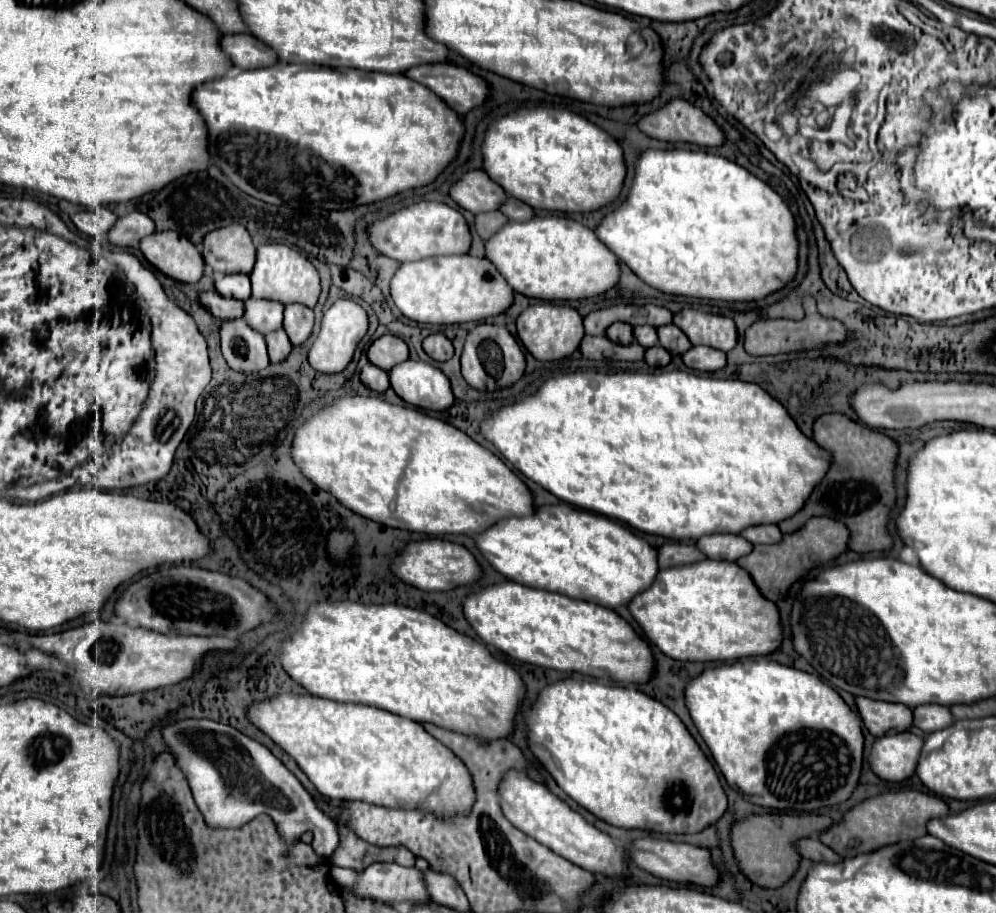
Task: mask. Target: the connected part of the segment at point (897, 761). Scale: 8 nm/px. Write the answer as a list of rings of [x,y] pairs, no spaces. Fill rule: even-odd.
[[[909,731],[881,737],[875,741],[869,757],[871,769],[883,781],[893,781],[893,783],[905,781],[911,775],[915,775],[921,747],[923,739]]]

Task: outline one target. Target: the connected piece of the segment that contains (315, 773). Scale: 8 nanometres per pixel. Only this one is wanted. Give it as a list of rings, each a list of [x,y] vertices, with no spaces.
[[[313,695],[271,697],[269,701],[251,705],[249,719],[279,747],[283,747],[307,773],[317,791],[331,801],[365,801],[389,809],[425,809],[427,813],[435,813],[439,819],[467,815],[473,809],[475,789],[465,763],[411,719],[375,707],[337,703]]]

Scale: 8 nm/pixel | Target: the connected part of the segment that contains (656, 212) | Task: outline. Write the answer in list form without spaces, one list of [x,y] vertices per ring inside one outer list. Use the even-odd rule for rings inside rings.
[[[649,149],[641,153],[637,161],[637,173],[633,179],[633,187],[629,191],[627,201],[613,213],[609,213],[601,225],[597,227],[597,237],[623,261],[629,265],[629,269],[643,279],[647,285],[655,287],[657,291],[671,293],[671,295],[683,295],[683,297],[697,297],[697,299],[715,299],[715,301],[759,301],[767,295],[783,289],[787,283],[791,283],[797,275],[797,261],[799,261],[799,241],[797,241],[797,225],[795,217],[789,211],[787,203],[761,179],[751,175],[747,169],[735,165],[733,161],[727,161],[725,157],[705,153],[705,151],[687,151],[687,149],[673,149],[673,151],[661,151],[661,149]]]

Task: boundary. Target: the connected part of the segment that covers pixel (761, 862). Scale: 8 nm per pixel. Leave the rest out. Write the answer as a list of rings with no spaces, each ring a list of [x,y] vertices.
[[[805,813],[805,815],[753,815],[747,817],[745,821],[737,821],[733,825],[731,841],[733,841],[733,851],[735,857],[745,871],[745,875],[761,885],[761,887],[783,887],[799,869],[801,855],[797,851],[797,841],[805,837],[819,837],[823,833],[823,827],[829,829],[833,821],[825,815],[815,815],[815,813]]]

